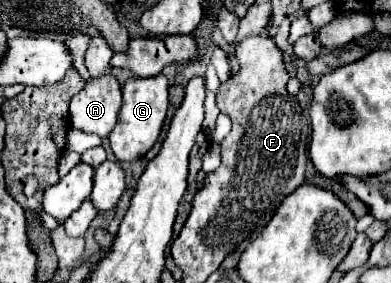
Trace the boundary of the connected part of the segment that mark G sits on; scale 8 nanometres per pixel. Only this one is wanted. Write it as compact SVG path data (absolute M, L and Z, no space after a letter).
M156 76L152 80L148 78L132 78L122 88L124 100L118 116L118 124L110 132L110 148L114 156L122 162L134 162L142 158L158 140L166 112L168 112L168 80L164 76Z

